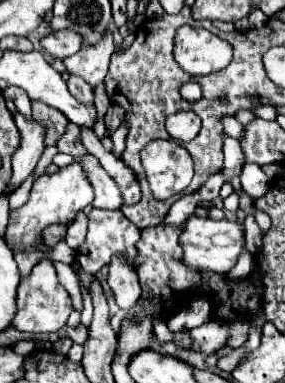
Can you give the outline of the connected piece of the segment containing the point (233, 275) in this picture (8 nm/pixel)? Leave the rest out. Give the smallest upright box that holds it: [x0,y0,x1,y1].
[228,248,254,280]

